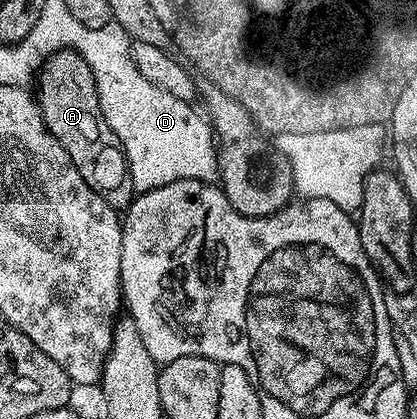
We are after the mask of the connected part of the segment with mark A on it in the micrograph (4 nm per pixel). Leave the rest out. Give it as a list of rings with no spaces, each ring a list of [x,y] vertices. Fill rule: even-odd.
[[[55,51],[44,62],[38,72],[34,98],[40,105],[46,129],[62,145],[62,149],[70,153],[74,169],[82,173],[82,181],[86,181],[86,185],[90,185],[90,189],[94,189],[94,193],[101,195],[112,207],[127,208],[134,198],[128,159],[124,156],[124,149],[120,146],[114,129],[106,125],[93,74],[77,51]]]

